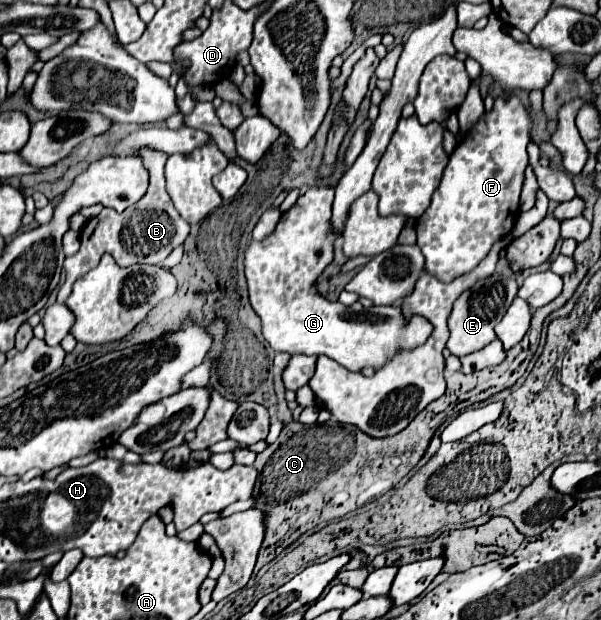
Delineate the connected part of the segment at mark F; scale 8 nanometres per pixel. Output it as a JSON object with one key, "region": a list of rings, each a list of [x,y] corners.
{"region":[[[499,95],[489,113],[485,113],[479,123],[471,127],[465,139],[455,147],[445,167],[443,179],[431,197],[429,209],[417,219],[417,245],[425,255],[425,265],[431,275],[439,281],[451,281],[467,271],[471,271],[487,251],[493,247],[495,239],[511,233],[519,217],[519,193],[523,185],[523,173],[527,169],[527,145],[531,143],[531,113],[523,107],[515,95]]]}

